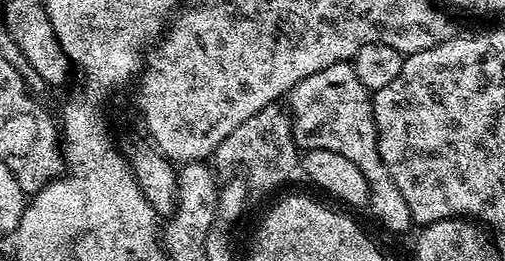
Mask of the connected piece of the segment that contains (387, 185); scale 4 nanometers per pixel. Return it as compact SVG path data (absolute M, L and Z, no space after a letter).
M346 62L329 65L329 69L321 69L305 77L305 81L298 83L286 96L285 103L297 132L298 146L303 151L329 149L349 157L349 161L353 161L353 165L357 165L365 177L369 208L375 214L376 221L385 230L403 235L413 227L413 220L409 205L405 205L405 197L401 197L401 189L393 185L393 177L389 177L389 169L385 169L381 161L371 96L372 92L357 81L354 66Z

